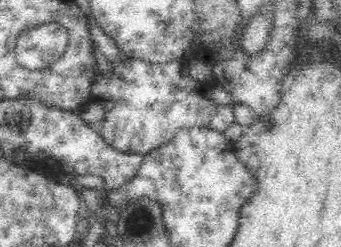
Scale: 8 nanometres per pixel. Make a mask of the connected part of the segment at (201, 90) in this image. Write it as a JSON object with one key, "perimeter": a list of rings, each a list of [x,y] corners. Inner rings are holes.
{"perimeter":[[[128,58],[125,63],[114,64],[112,78],[105,78],[103,75],[99,79],[101,80],[93,85],[93,97],[94,100],[101,101],[105,110],[107,110],[107,113],[105,113],[106,120],[99,131],[112,147],[124,153],[149,154],[155,149],[167,145],[169,141],[175,138],[177,133],[183,130],[210,127],[223,131],[230,121],[232,105],[225,108],[218,103],[211,102],[209,98],[205,98],[209,89],[203,83],[199,83],[197,79],[193,79],[191,75],[183,75],[183,67],[181,67],[180,61],[152,64],[147,61]]]}

